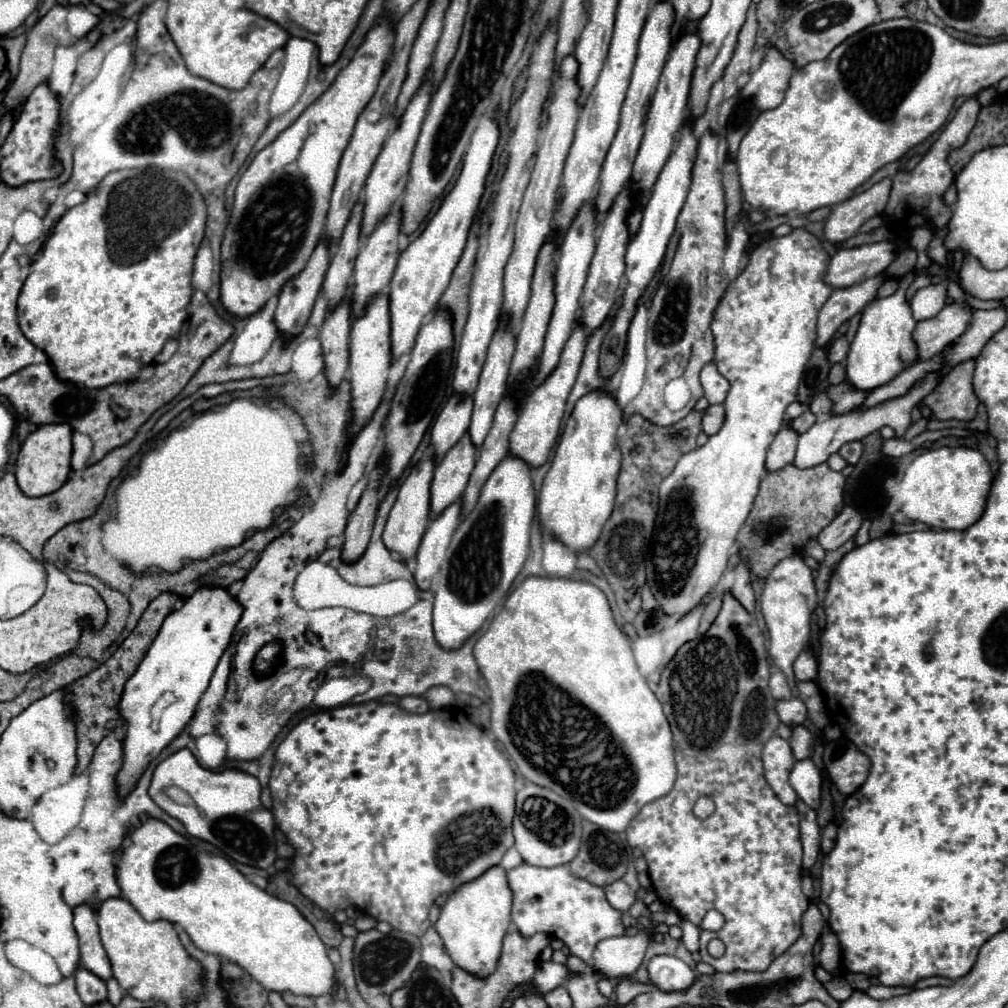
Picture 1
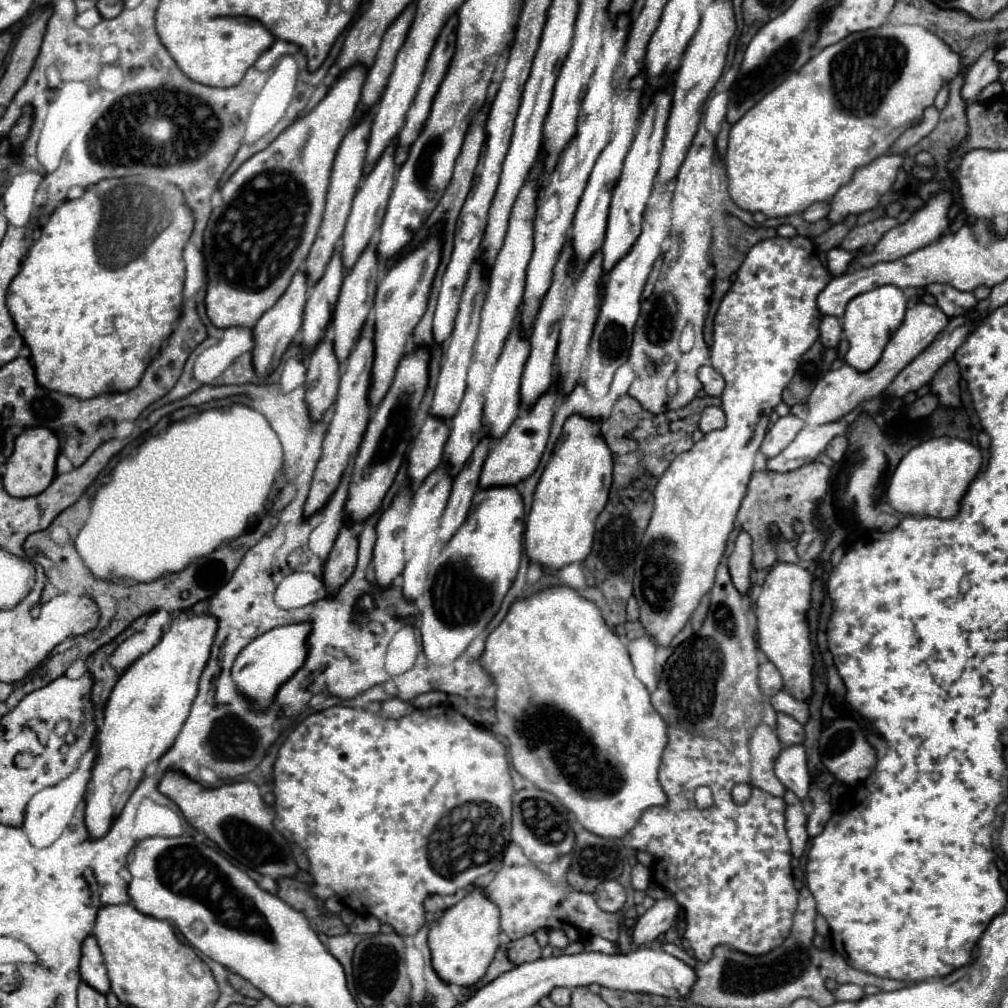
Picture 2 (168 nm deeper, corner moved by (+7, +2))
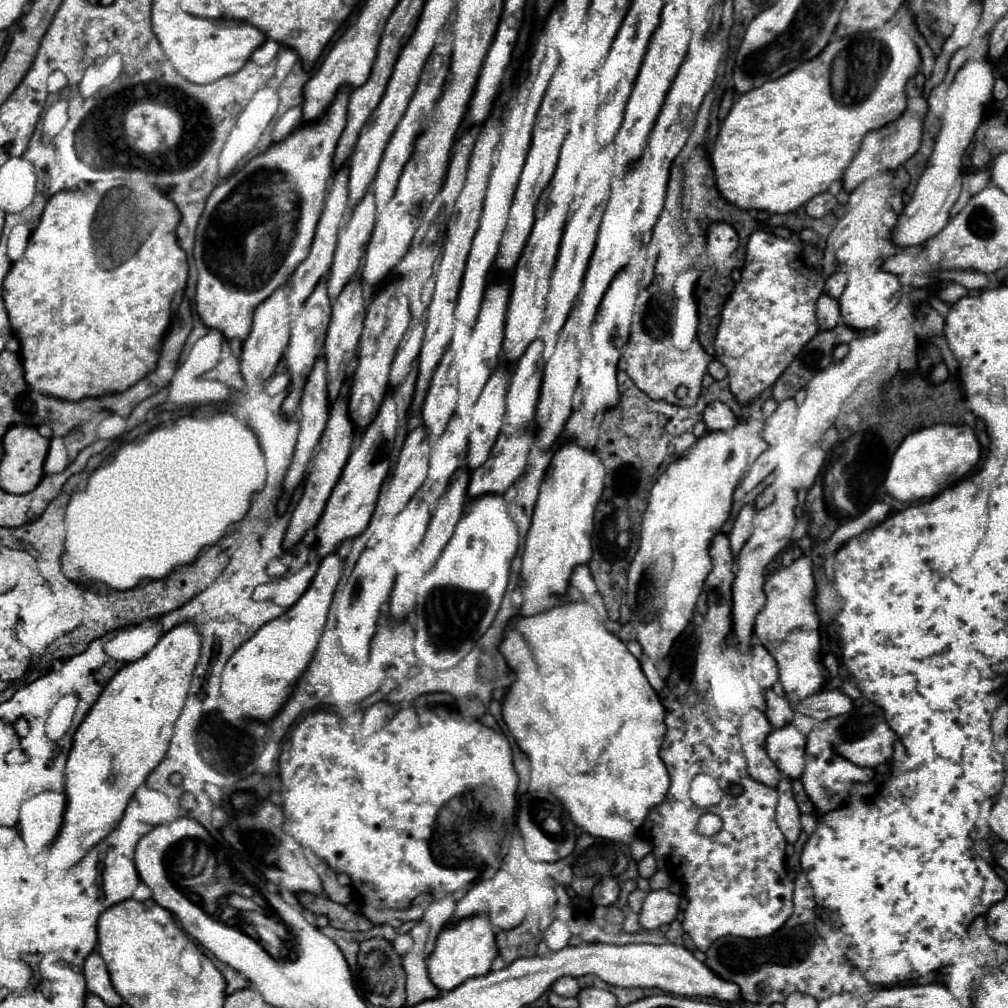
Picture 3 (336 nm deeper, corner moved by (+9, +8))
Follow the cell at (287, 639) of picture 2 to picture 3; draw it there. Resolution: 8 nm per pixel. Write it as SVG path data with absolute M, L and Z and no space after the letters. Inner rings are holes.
M338 552L324 556L306 594L292 608L288 608L286 614L264 624L230 656L222 672L222 696L244 716L270 720L282 708L294 682L300 678L318 646L334 590L342 578L342 570L344 560Z

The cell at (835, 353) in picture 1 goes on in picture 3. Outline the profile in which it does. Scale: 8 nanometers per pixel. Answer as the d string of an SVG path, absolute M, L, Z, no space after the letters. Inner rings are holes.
M822 294L818 298L818 326L820 330L832 330L840 324L840 310L838 310L838 302L826 294Z

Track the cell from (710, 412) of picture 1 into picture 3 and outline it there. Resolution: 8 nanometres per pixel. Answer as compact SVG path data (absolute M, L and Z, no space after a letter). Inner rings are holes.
M710 402L704 410L704 424L708 430L728 430L736 426L736 416L732 414L732 410L722 404L722 402Z

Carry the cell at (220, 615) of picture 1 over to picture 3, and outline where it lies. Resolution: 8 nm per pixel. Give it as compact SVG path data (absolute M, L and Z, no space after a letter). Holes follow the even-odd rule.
M178 624L172 630L168 630L158 644L140 660L130 662L122 666L114 678L106 684L104 692L100 694L98 702L92 706L80 728L74 736L74 746L66 764L66 796L68 796L68 808L64 814L62 830L52 844L50 856L48 856L48 868L50 870L66 870L72 864L76 864L92 846L96 846L102 838L106 838L112 828L120 822L124 808L136 788L146 782L148 774L160 764L164 758L168 744L174 734L174 724L186 704L186 696L190 690L192 674L196 668L196 662L202 652L202 636L194 624ZM116 774L116 780L108 784L108 778Z

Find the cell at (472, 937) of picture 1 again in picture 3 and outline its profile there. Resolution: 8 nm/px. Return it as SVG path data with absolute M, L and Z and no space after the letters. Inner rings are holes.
M470 916L466 920L460 920L458 924L446 924L438 934L434 952L428 956L430 980L440 990L452 990L468 978L484 976L490 970L490 964L496 958L496 954L498 954L496 936L486 916Z

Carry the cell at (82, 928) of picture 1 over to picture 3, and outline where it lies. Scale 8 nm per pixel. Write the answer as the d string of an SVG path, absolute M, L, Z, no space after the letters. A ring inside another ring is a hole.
M92 950L84 960L84 978L88 992L100 996L108 1006L120 1006L122 998L116 994L116 990L110 984L110 976L106 970L106 964L98 950Z

